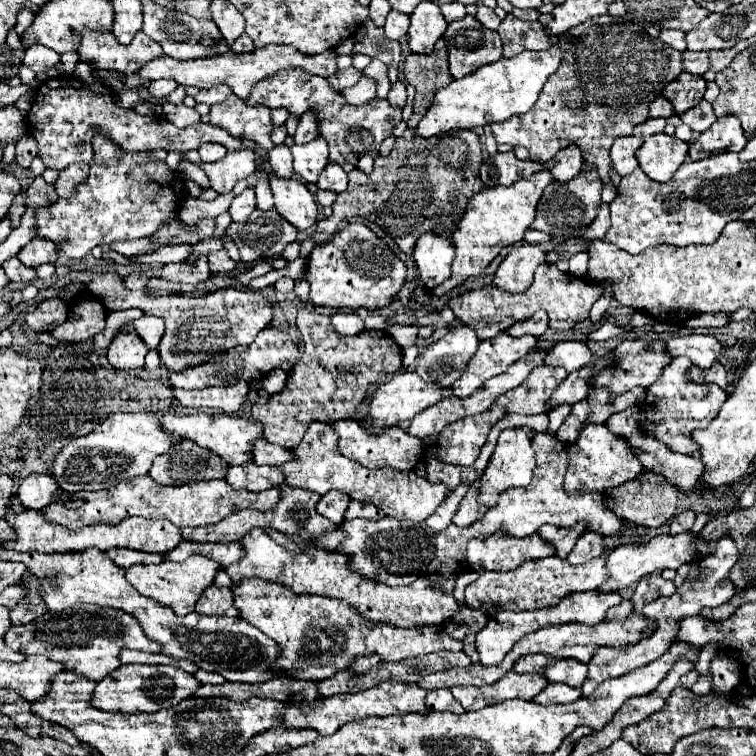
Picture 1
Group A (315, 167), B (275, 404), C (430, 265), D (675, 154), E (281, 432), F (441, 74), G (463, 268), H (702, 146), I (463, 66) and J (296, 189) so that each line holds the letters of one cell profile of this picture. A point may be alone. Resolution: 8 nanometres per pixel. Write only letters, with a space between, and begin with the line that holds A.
A
B E
C
D
F
G
H
I
J

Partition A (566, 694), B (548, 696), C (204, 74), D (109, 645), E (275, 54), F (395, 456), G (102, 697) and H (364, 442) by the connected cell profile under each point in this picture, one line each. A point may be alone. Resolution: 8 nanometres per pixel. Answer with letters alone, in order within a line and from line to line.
A B
C E
D
F H
G

